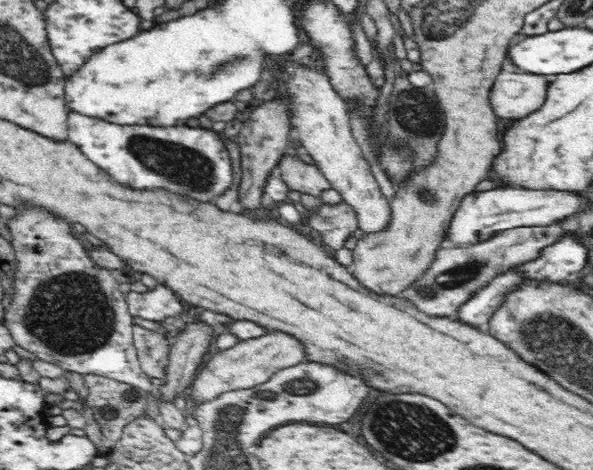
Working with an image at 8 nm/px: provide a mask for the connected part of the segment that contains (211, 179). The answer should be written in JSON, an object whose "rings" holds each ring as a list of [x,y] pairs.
{"rings":[[[68,113],[68,139],[78,143],[78,149],[100,169],[104,169],[114,181],[120,185],[128,185],[132,189],[168,189],[178,195],[188,195],[196,201],[212,201],[230,189],[234,173],[232,159],[219,132],[202,127],[178,125],[172,129],[160,129],[150,125],[116,125],[97,118],[88,118],[80,113]]]}

